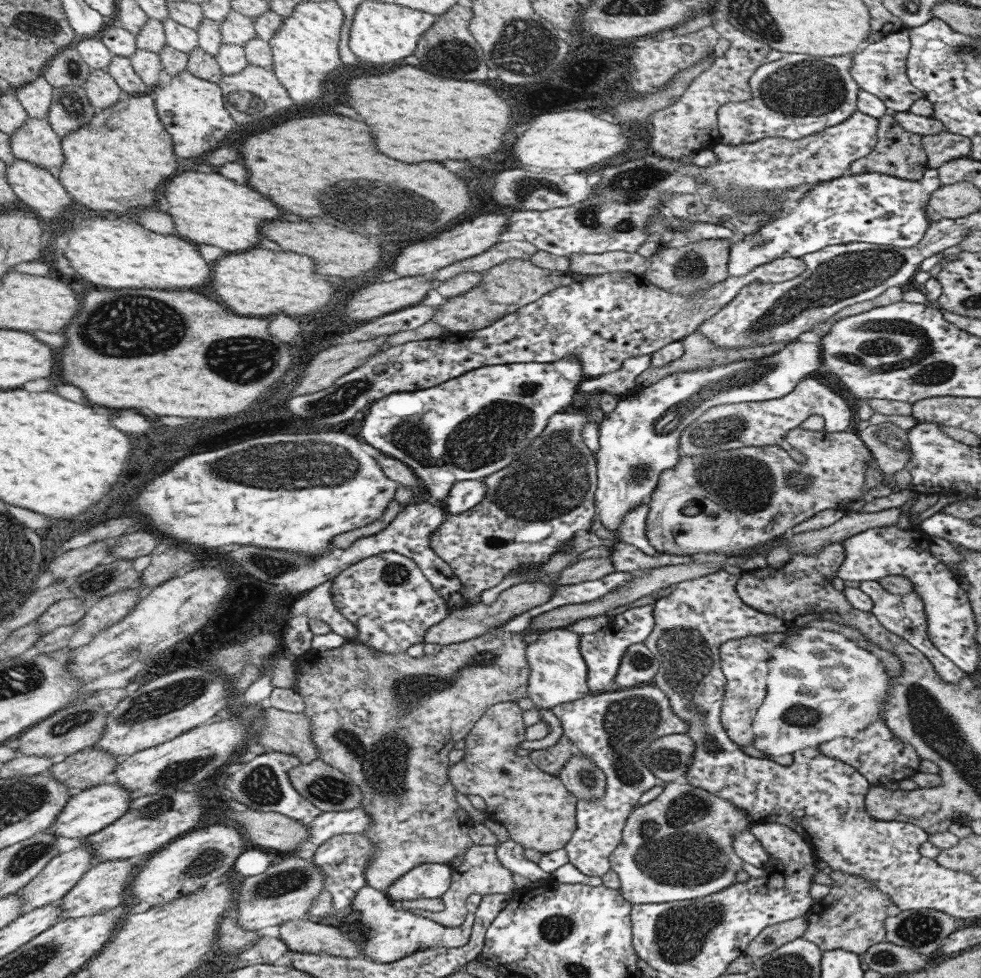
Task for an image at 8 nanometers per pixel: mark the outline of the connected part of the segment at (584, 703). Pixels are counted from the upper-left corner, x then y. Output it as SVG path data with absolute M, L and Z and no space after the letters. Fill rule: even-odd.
M652 682L628 689L615 687L604 692L594 692L578 700L557 704L552 708L552 712L560 720L563 734L571 740L574 751L591 758L593 763L604 771L607 778L603 797L577 801L576 831L565 846L565 850L568 852L568 864L574 865L586 877L602 877L611 868L610 856L622 844L622 834L628 816L639 804L642 794L657 785L657 776L654 776L648 765L641 761L644 749L661 736L687 734L689 726L670 708L669 698L665 692L662 692L662 689Z

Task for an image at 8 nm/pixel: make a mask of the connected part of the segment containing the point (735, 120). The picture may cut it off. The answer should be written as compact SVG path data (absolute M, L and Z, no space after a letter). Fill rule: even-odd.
M785 53L779 60L761 64L749 78L751 90L749 100L726 103L718 109L719 140L717 143L740 146L764 138L800 140L849 119L857 111L857 94L861 89L850 74L853 55L812 57L798 53Z

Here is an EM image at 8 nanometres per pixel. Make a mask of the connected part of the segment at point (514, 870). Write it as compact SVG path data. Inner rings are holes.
M506 840L506 842L496 848L497 861L504 866L504 868L507 868L511 872L511 875L519 874L524 878L528 878L532 883L541 880L547 881L553 877L553 875L548 874L540 864L525 858L524 848L514 842L514 840Z

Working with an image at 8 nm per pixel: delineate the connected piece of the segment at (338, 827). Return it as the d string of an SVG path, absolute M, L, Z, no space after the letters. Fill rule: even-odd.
M361 807L342 812L322 812L320 816L303 820L303 824L308 829L308 833L310 833L310 838L308 838L306 844L312 844L312 846L317 847L320 847L332 836L343 833L362 834L370 826L374 826L370 815Z

